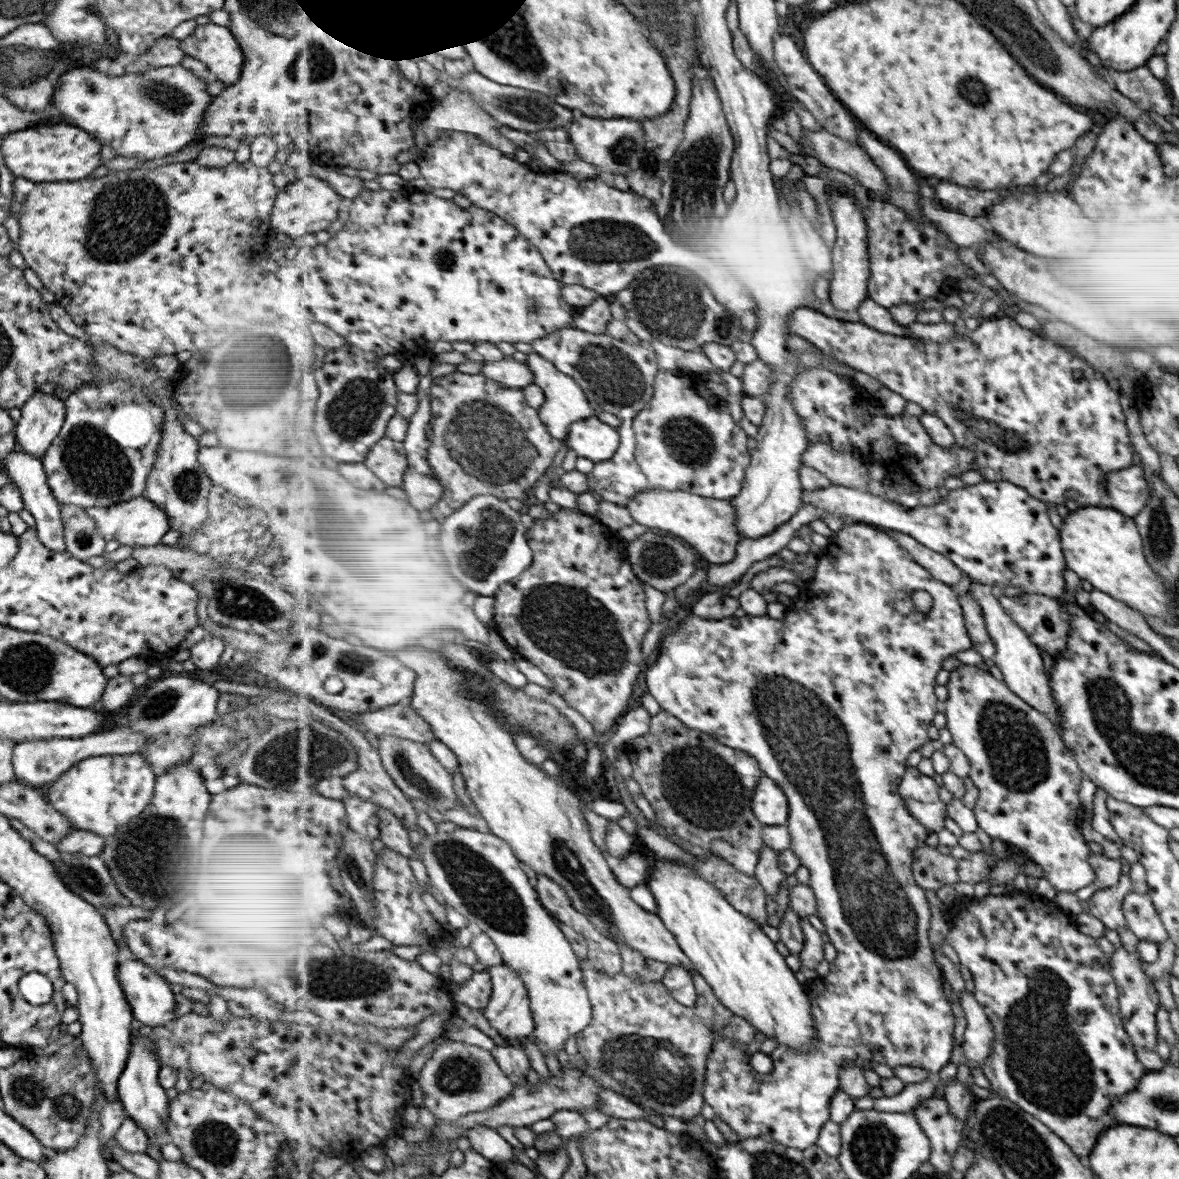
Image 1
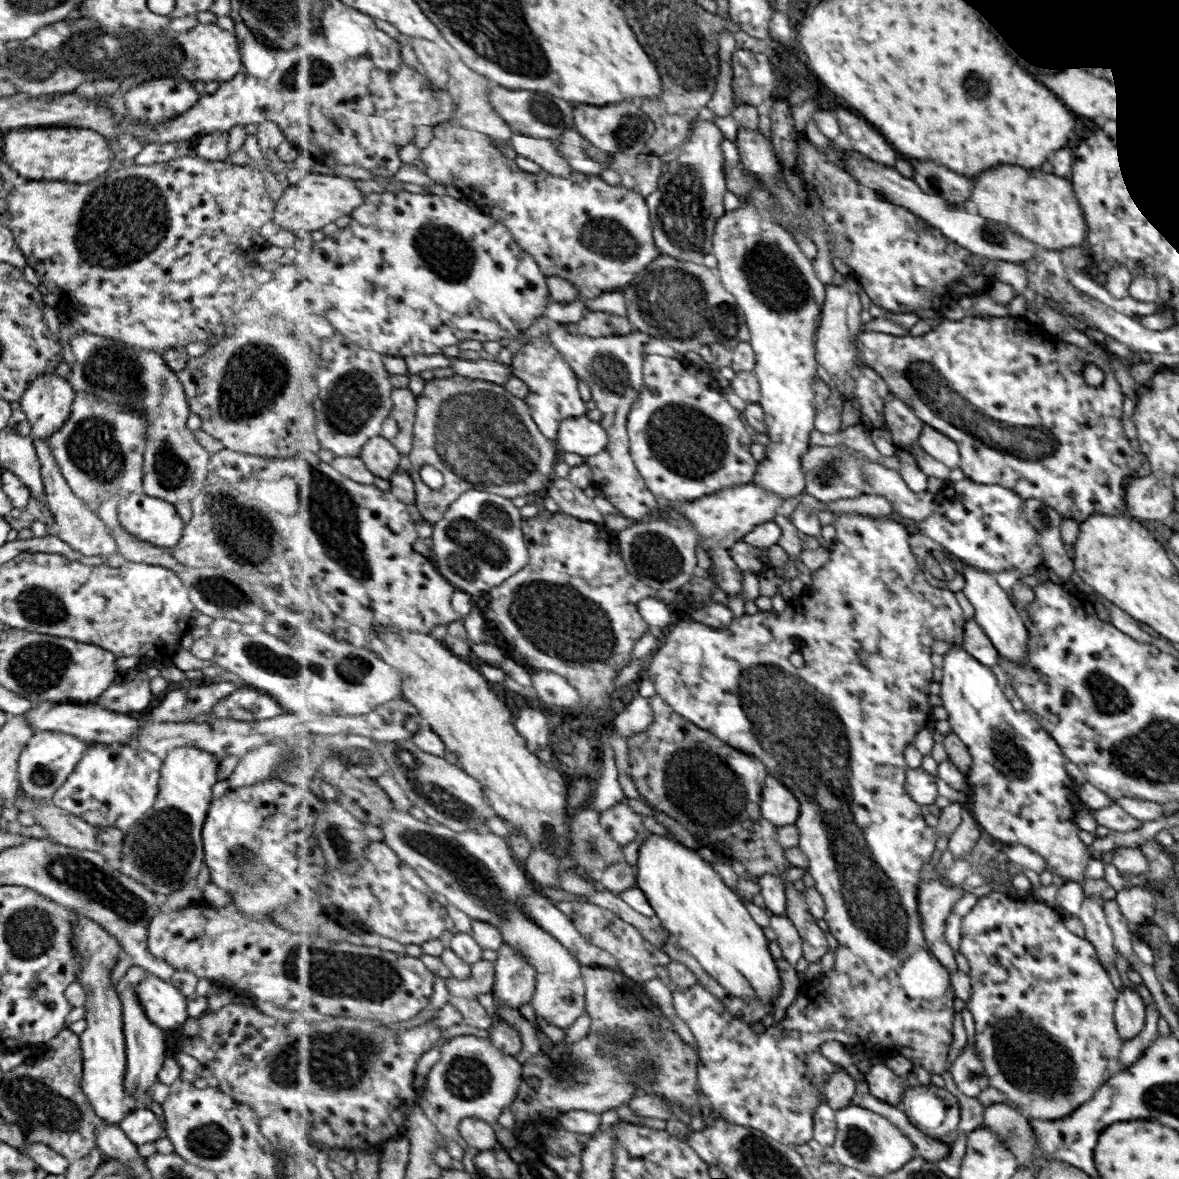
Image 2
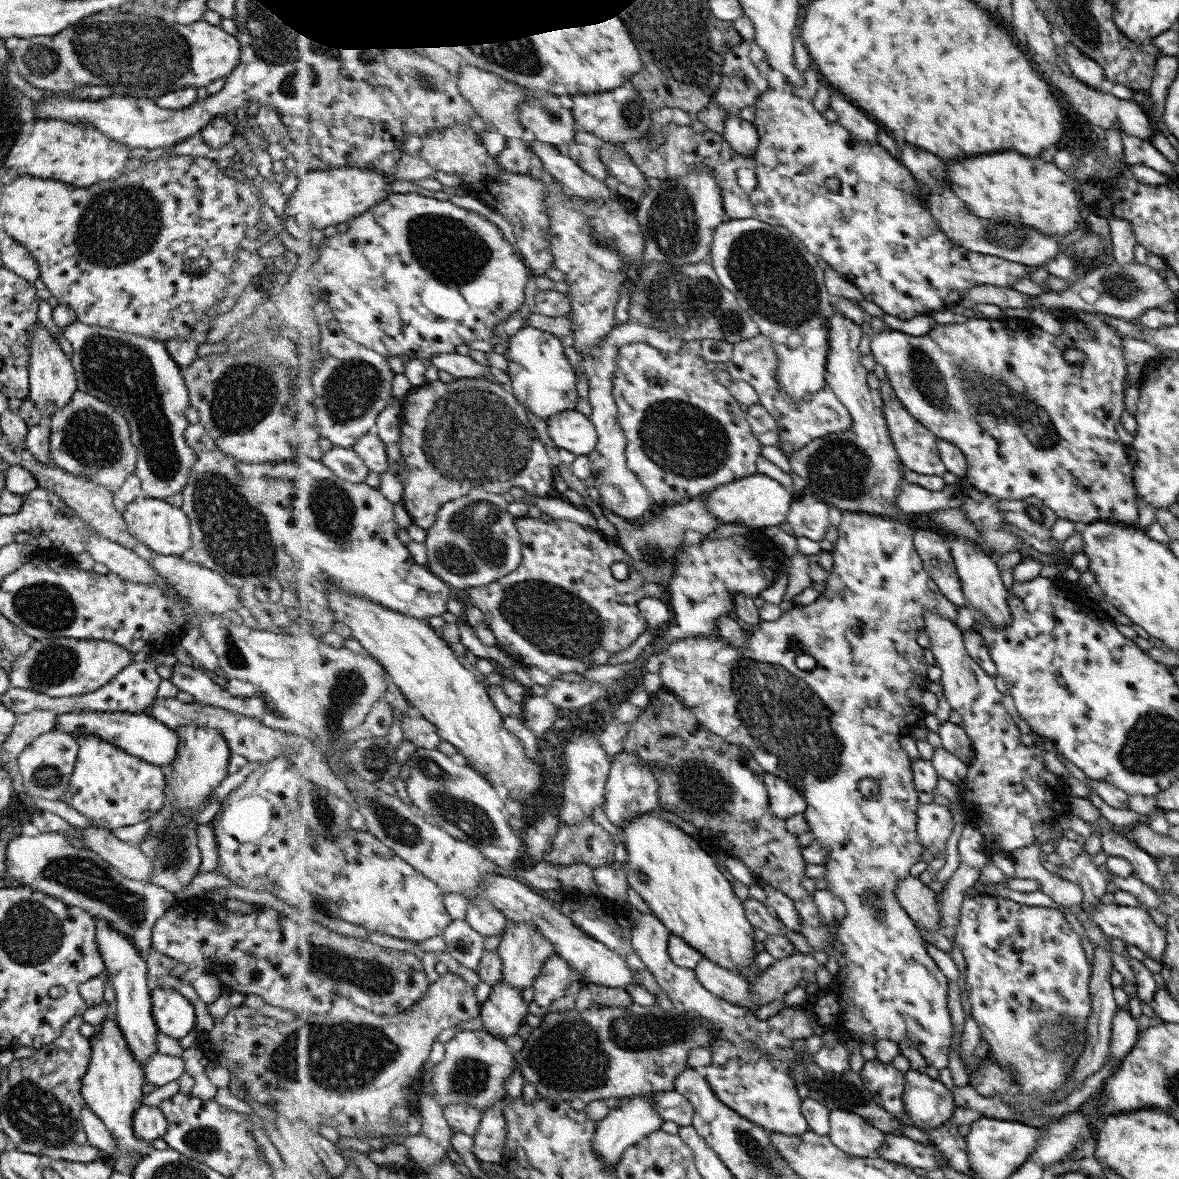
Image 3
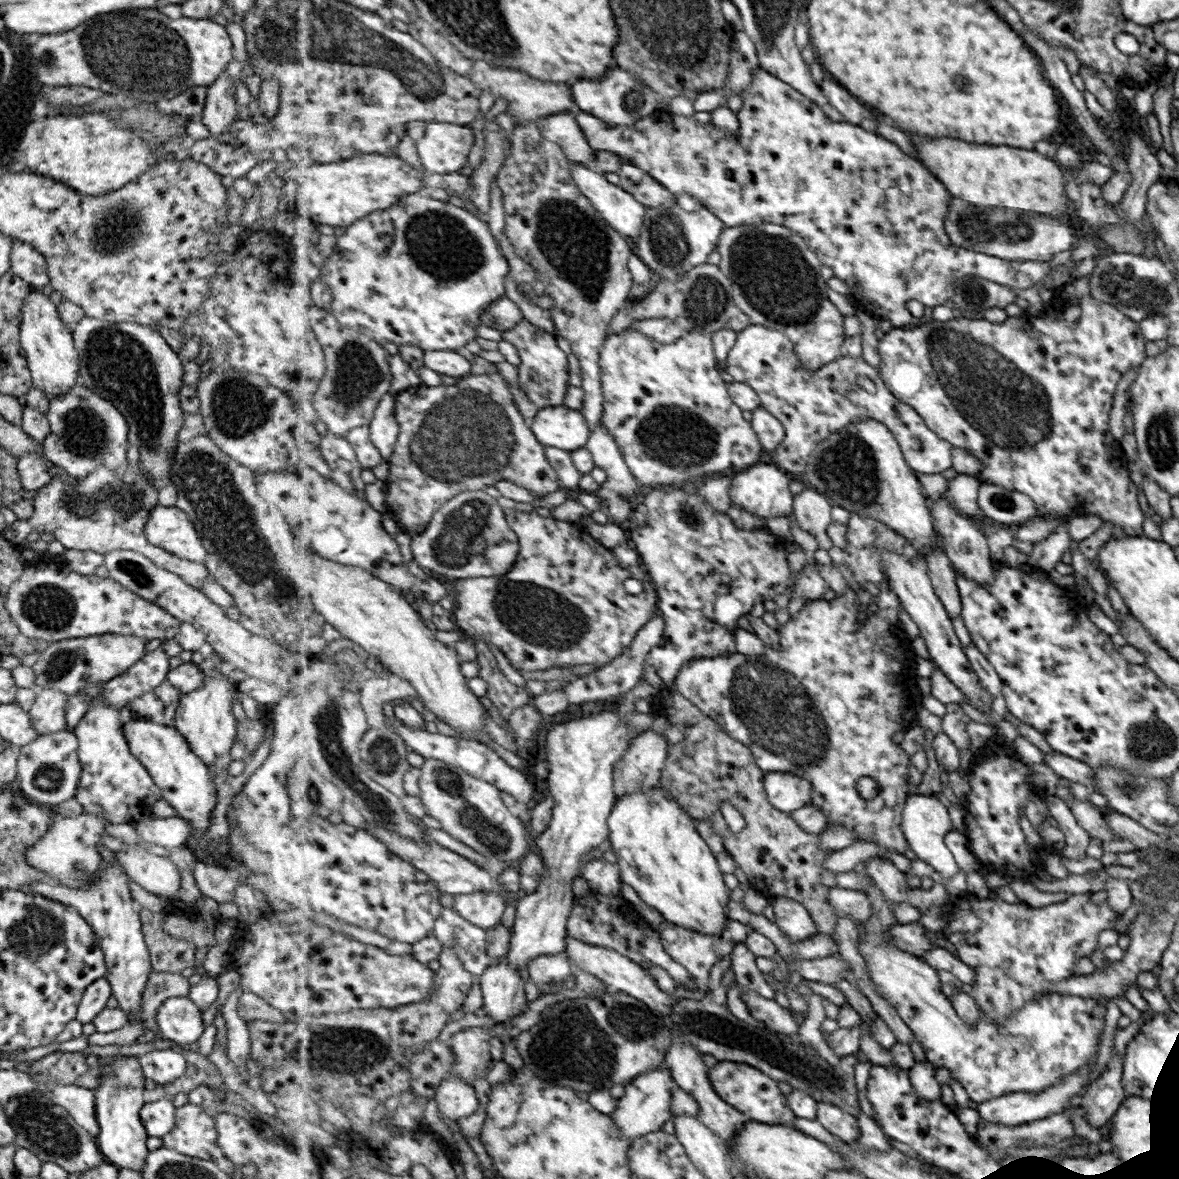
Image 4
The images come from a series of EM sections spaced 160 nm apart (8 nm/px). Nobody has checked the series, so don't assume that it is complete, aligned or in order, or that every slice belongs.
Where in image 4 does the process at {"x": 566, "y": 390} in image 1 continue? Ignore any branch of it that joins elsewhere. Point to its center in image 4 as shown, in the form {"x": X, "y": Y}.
{"x": 543, "y": 369}

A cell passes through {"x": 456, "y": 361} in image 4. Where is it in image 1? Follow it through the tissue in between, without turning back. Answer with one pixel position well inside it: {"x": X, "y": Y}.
{"x": 514, "y": 374}

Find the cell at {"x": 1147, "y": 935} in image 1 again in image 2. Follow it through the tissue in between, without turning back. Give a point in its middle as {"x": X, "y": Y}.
{"x": 1137, "y": 906}

